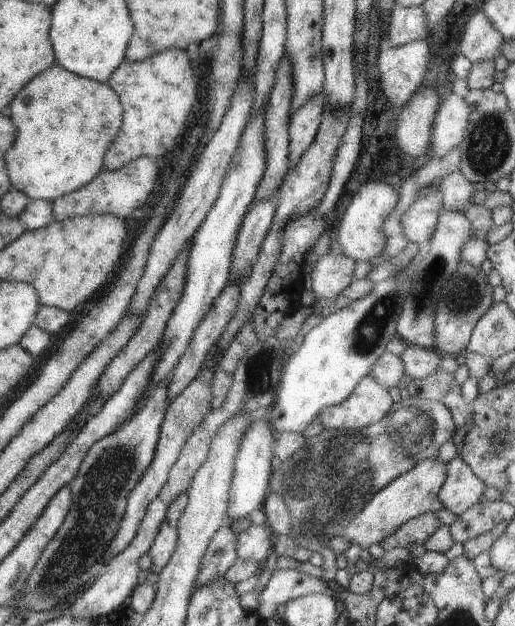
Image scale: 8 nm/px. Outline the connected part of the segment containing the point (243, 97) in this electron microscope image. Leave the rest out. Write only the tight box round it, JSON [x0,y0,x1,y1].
[125,82,254,317]

